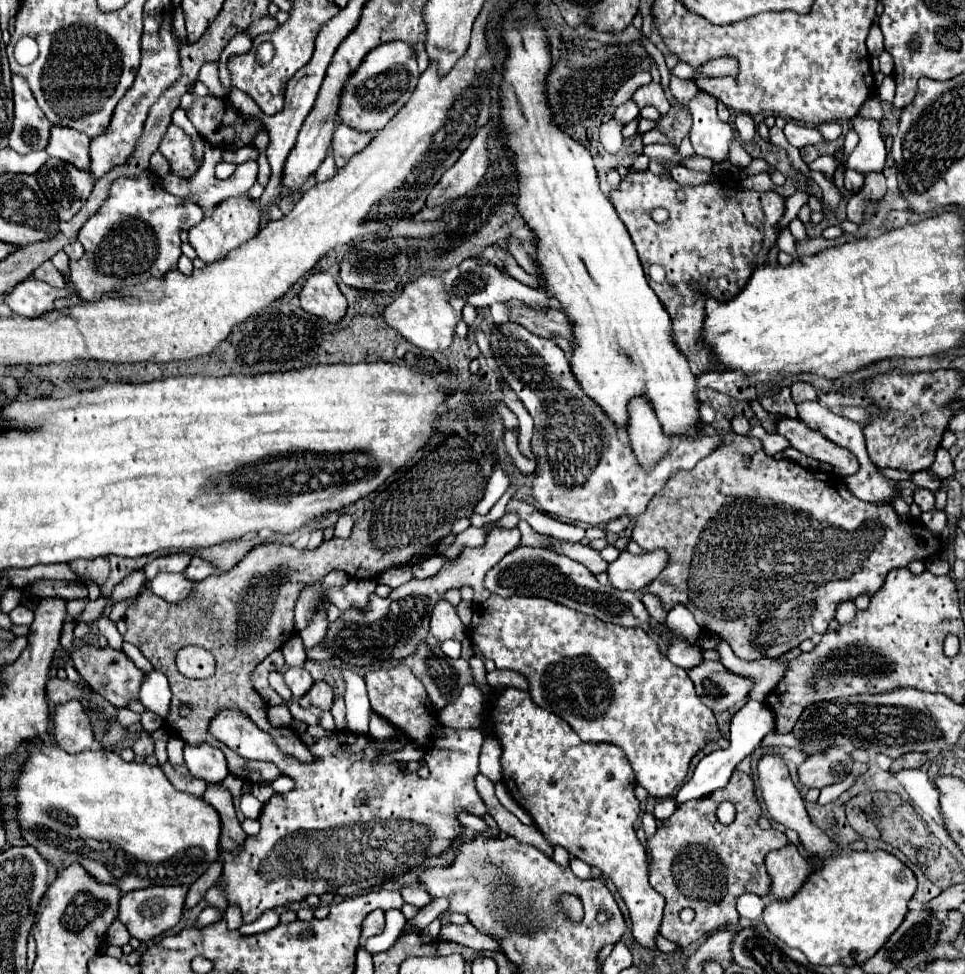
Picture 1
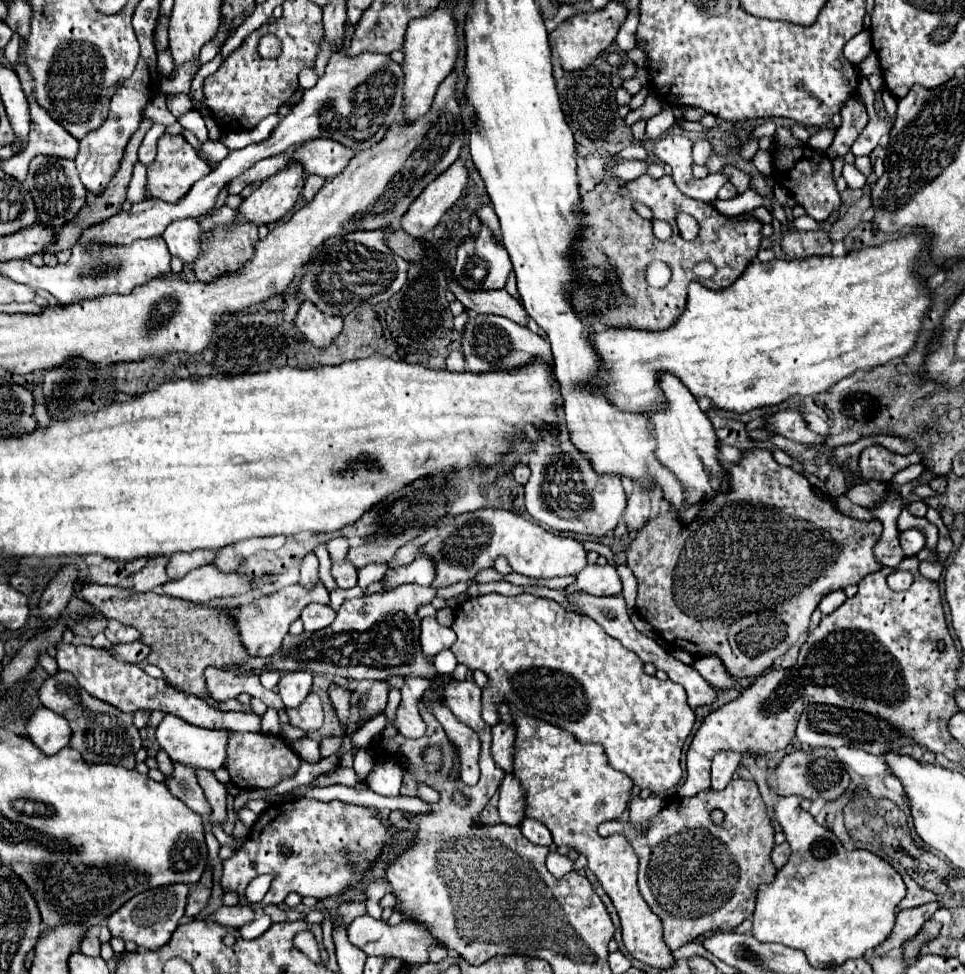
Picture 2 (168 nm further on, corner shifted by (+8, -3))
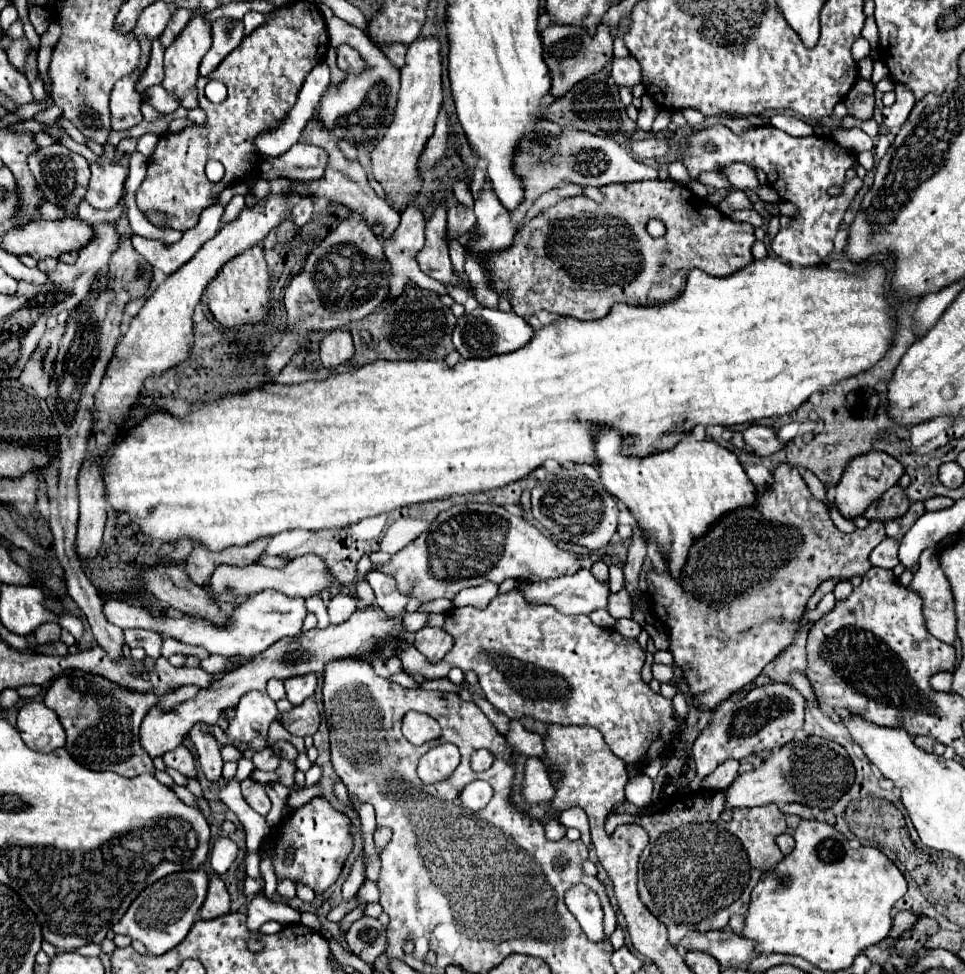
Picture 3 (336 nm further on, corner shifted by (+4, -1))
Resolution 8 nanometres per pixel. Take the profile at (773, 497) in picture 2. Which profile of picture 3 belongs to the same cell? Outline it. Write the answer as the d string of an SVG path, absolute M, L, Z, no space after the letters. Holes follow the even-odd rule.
M780 462L776 464L772 476L774 482L762 492L756 492L754 506L742 506L724 514L690 546L680 578L674 578L670 570L650 570L646 574L646 594L652 598L652 612L666 624L674 662L682 668L694 694L694 702L702 710L712 710L732 692L754 682L764 666L780 654L776 650L784 650L782 634L790 634L790 620L802 620L806 602L814 590L830 578L850 580L852 576L864 576L872 566L868 560L870 552L886 538L884 524L878 520L870 520L864 530L854 530L852 534L840 532L830 518L828 506L812 496L796 466Z

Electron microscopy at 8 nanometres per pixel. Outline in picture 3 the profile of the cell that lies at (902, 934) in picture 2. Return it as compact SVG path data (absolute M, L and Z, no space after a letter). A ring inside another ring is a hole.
M898 912L896 916L894 916L894 924L892 924L892 930L890 930L890 936L886 938L886 942L888 944L892 944L896 938L900 938L908 928L912 928L916 922L918 922L918 914L914 914L914 912Z

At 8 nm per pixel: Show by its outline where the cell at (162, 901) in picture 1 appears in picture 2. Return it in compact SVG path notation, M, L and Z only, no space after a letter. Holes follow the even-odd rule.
M172 884L172 886L160 886L154 890L146 890L142 894L136 894L126 902L118 912L114 912L108 918L108 928L112 936L122 940L132 940L144 950L156 950L162 948L174 934L174 930L180 924L180 918L186 910L186 900L190 894L188 884Z

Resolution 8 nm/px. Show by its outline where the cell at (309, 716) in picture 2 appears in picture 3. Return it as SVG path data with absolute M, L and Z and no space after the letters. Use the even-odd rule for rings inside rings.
M308 698L300 706L282 714L282 726L294 736L312 736L320 726L320 710L314 698Z

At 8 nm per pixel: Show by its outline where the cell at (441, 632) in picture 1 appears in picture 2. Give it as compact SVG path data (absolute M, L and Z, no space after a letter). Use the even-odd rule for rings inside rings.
M424 618L422 620L422 634L420 634L420 646L426 656L436 656L438 652L450 648L456 640L456 634L452 628L446 628L436 622L436 618Z

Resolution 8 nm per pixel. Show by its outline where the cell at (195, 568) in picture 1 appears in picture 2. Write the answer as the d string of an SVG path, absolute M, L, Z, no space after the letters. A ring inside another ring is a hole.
M226 546L226 548L222 548L222 550L216 552L214 566L218 566L218 568L224 570L224 572L232 572L232 570L236 570L242 562L244 562L244 556L240 556L232 546Z

